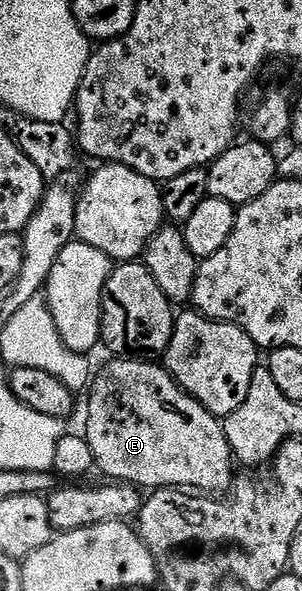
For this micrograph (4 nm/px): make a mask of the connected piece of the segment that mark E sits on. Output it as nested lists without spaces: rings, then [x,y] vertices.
[[[110,359],[99,373],[97,370],[88,386],[89,393],[84,436],[88,447],[92,447],[97,472],[146,491],[189,487],[206,495],[218,495],[231,488],[236,473],[230,470],[232,454],[222,421],[184,392],[161,364],[150,359]]]

